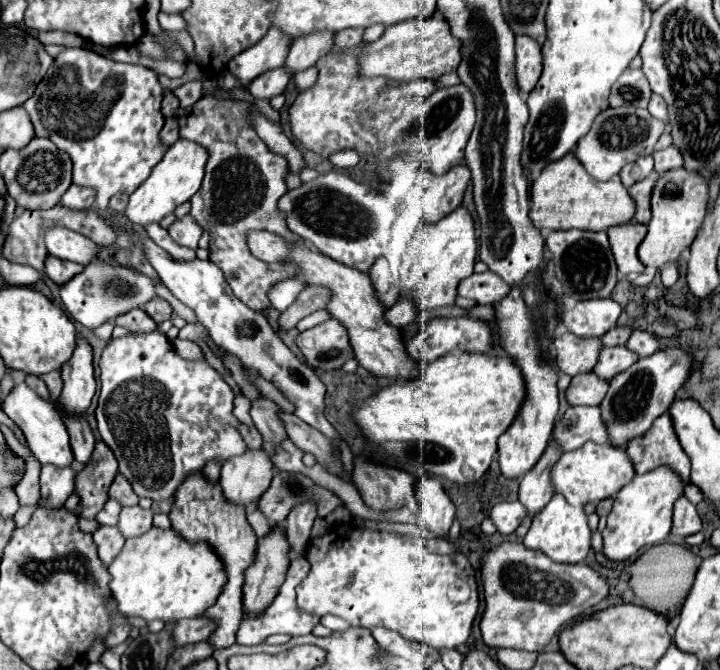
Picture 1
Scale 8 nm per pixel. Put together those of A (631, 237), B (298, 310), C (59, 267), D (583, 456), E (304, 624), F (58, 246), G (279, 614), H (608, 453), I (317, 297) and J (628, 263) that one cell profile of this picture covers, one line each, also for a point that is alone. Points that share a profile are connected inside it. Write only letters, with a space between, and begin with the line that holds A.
A J
B I
C
D H
E G
F

